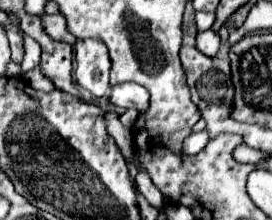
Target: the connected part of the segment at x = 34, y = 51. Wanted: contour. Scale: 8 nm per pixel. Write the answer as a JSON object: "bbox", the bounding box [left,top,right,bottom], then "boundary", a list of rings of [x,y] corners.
{"bbox":[21,35,39,77],"boundary":[[[27,35],[23,39],[25,39],[25,59],[21,65],[21,77],[25,77],[27,71],[31,71],[35,65],[39,65],[39,45],[33,39],[29,39]]]}

